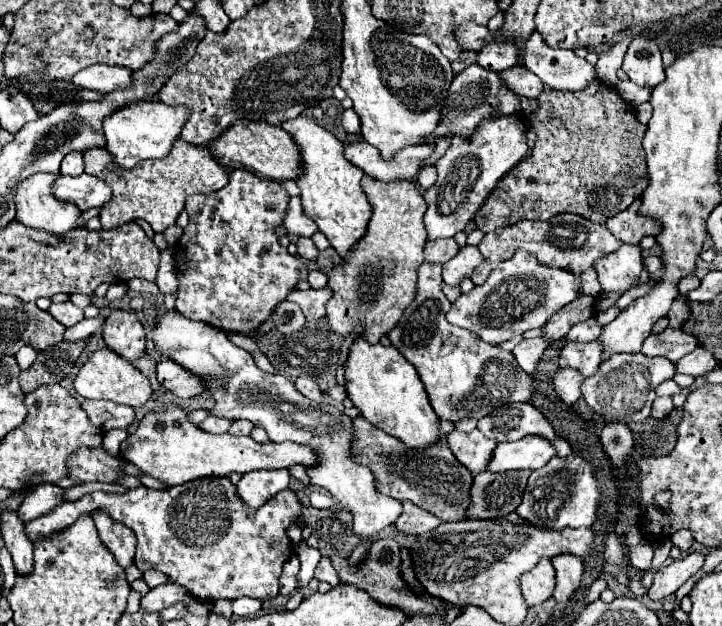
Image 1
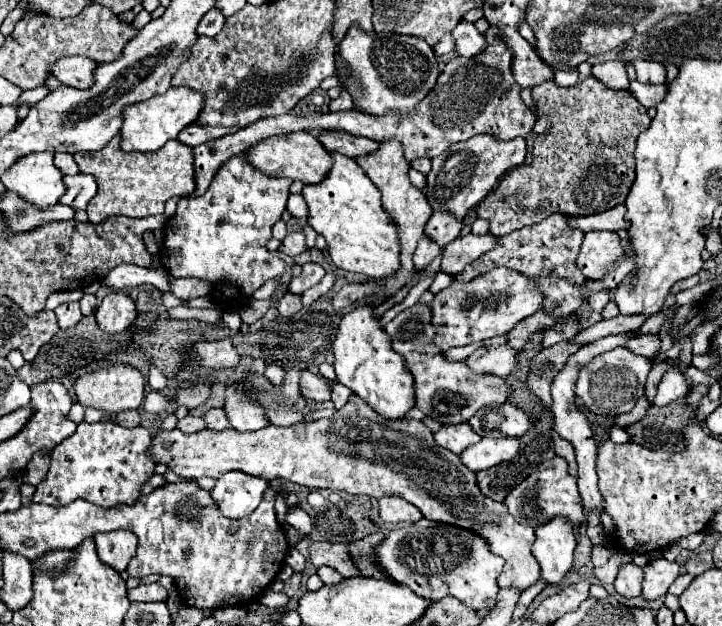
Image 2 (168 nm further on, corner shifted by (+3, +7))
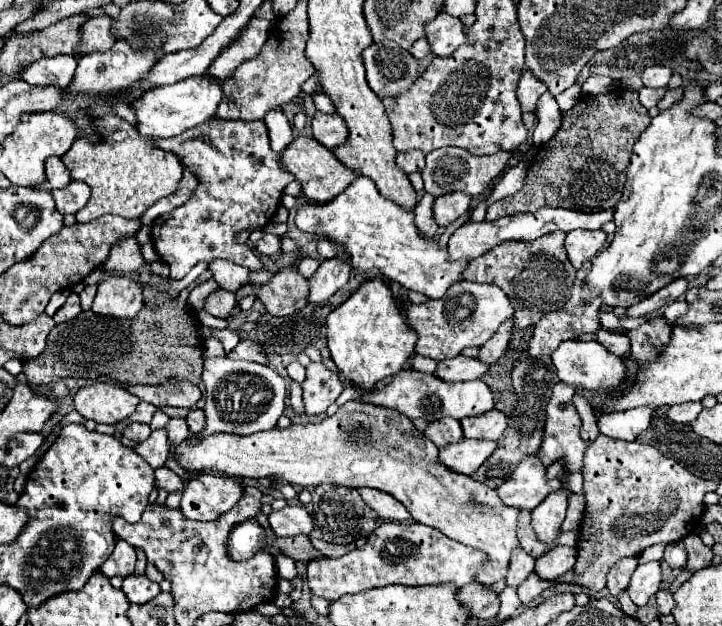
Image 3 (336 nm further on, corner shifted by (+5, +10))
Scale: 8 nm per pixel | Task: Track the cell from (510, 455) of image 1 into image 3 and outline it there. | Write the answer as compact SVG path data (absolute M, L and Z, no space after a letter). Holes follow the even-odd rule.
M463 438L459 444L441 448L441 462L455 472L473 474L493 452L497 450L497 442L493 440L469 440Z

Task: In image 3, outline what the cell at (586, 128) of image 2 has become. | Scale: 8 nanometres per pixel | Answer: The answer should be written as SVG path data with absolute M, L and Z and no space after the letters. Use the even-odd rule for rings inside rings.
M615 88L609 94L581 98L571 110L563 112L561 128L539 148L535 162L527 170L523 188L487 206L487 220L493 222L511 214L537 212L545 206L583 212L615 208L627 180L633 142L649 122L651 116L647 108L641 106L635 90Z

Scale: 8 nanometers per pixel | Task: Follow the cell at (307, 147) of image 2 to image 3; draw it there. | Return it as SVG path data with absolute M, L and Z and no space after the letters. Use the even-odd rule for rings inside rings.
M307 136L293 138L293 142L281 152L281 166L301 182L303 196L307 196L311 202L329 202L329 198L335 198L357 178L357 172L345 168L329 148Z

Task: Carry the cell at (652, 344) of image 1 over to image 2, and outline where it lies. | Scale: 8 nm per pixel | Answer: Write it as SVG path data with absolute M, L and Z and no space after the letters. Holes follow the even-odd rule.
M641 335L641 337L631 337L631 341L627 341L627 345L623 347L631 349L631 353L635 355L653 357L661 349L661 341L657 335Z

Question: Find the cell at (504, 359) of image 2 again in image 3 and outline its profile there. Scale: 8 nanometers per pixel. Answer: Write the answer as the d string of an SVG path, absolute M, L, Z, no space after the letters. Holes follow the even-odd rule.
M457 356L443 360L435 374L439 378L445 378L447 382L459 382L459 380L479 380L489 372L489 364L481 362L479 358L467 358L467 356Z

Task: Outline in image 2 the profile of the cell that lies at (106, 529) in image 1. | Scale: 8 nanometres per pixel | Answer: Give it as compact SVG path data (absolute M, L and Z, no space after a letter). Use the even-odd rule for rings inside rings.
M123 529L111 531L111 533L97 533L95 545L97 545L97 555L101 563L123 573L131 557L135 557L137 537L131 531L123 531Z

